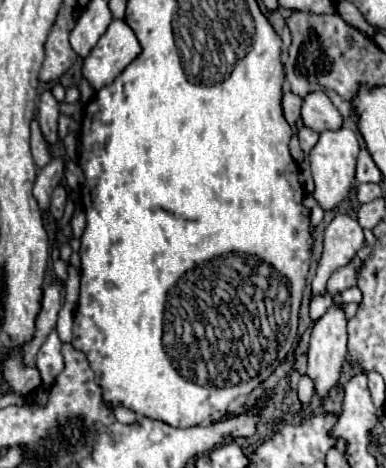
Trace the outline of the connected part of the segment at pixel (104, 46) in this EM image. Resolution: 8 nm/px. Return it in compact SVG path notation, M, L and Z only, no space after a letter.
M112 20L106 34L82 62L82 76L100 90L110 84L140 54L140 42L124 20Z

